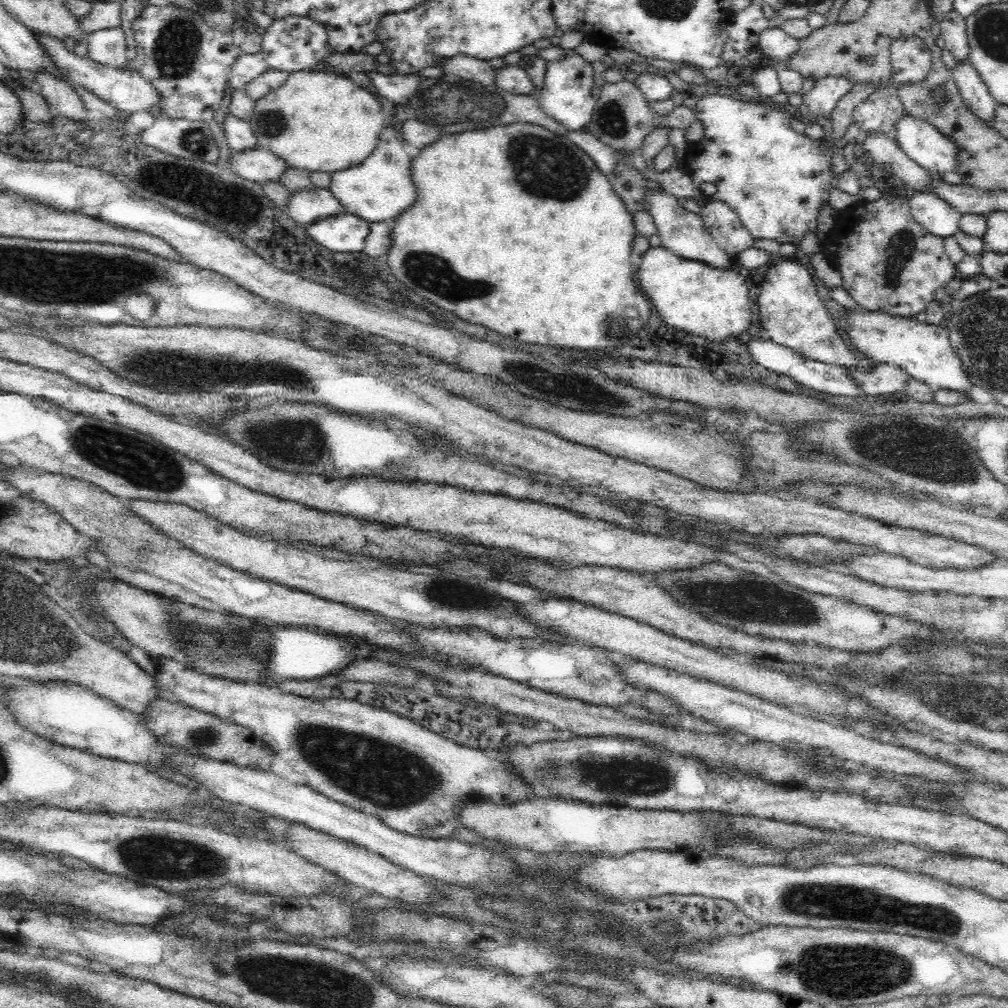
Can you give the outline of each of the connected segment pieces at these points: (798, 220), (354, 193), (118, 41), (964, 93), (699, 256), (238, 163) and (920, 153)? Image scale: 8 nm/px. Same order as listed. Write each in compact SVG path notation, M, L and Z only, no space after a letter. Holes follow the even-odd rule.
M704 96L696 108L696 120L704 126L704 138L686 148L686 156L680 160L680 166L690 174L694 182L694 200L696 202L726 202L738 216L744 228L750 230L756 240L776 240L780 244L800 246L802 238L816 236L818 212L828 204L830 192L836 186L836 174L832 174L832 148L824 138L812 140L806 134L798 134L790 128L788 120L790 110L772 110L758 106L754 102L740 102L728 96ZM710 182L716 186L714 196L706 196L700 186Z
M388 124L380 132L380 142L372 154L358 166L348 170L338 170L332 174L330 192L336 194L338 202L344 206L346 214L354 214L368 224L386 222L400 216L416 200L416 186L412 182L412 158L404 152L404 142L396 130Z
M120 26L88 34L86 42L88 42L88 58L90 60L94 60L102 66L116 68L116 70L130 68L130 62L126 60L128 42L126 42L126 34Z
M970 58L964 60L962 64L958 64L954 70L954 82L960 90L960 96L966 104L966 108L978 116L984 124L992 126L992 118L996 114L996 100L992 98L992 94L988 92L986 84L982 82L978 70L972 66Z
M650 190L650 192L646 192L644 200L646 200L646 212L650 212L650 216L654 220L654 226L658 228L658 236L662 240L662 248L672 250L674 254L678 254L678 256L682 256L686 260L704 262L704 264L708 264L712 268L720 268L720 270L722 268L736 268L734 256L730 256L728 252L724 252L716 244L716 240L712 238L712 234L704 226L702 216L680 208L676 196L666 194L664 190Z
M256 148L250 152L232 152L230 168L248 182L264 184L278 182L280 176L286 172L288 164L274 152L266 148Z
M904 114L896 122L898 146L930 174L954 172L958 168L958 146L926 120Z

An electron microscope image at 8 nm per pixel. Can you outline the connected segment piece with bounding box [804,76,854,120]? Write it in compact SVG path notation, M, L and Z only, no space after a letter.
M822 78L814 84L814 88L804 96L804 104L810 108L810 112L816 114L816 118L830 118L836 102L848 94L854 86L846 78Z

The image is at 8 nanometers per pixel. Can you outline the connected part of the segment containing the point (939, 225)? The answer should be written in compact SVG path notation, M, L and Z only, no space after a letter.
M912 192L910 198L910 210L914 220L928 230L930 234L936 234L940 238L954 236L954 232L960 228L960 220L964 214L960 214L952 204L946 200L930 194L930 192Z

